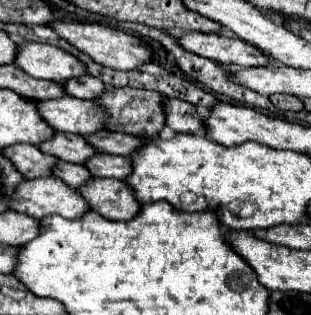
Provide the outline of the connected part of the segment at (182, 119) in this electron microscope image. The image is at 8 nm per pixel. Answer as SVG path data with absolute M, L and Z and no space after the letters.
M168 99L164 101L166 109L166 125L174 129L176 133L206 133L204 119L196 113L194 105L188 105L180 99Z

